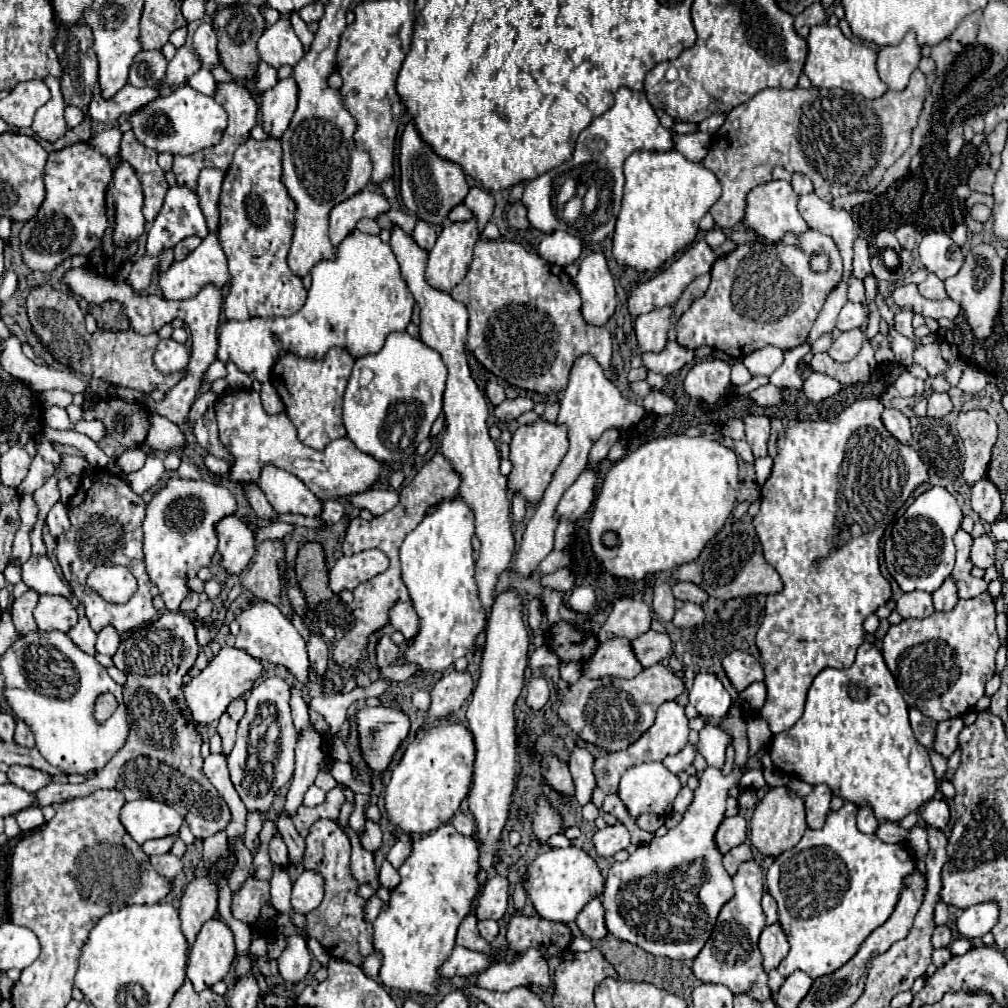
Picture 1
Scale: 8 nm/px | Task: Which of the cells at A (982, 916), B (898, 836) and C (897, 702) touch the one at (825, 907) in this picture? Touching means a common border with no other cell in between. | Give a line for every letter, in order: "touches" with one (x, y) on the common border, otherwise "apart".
A: apart
B: touches (887, 843)
C: touches (852, 803)

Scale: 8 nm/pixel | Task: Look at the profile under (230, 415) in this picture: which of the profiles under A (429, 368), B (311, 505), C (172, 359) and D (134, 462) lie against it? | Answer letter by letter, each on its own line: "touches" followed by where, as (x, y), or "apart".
A: touches (363, 451)
B: touches (289, 473)
C: apart
D: apart

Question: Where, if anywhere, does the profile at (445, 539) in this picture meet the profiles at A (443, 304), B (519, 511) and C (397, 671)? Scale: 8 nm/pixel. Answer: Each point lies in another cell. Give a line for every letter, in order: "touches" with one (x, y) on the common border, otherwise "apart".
A: touches (478, 590)
B: apart
C: touches (412, 663)

